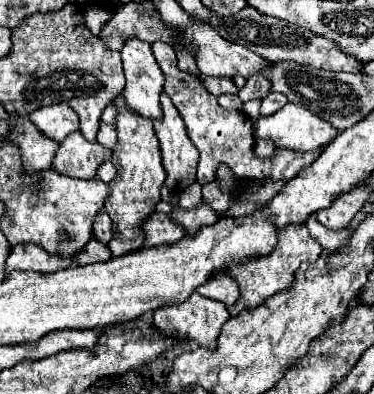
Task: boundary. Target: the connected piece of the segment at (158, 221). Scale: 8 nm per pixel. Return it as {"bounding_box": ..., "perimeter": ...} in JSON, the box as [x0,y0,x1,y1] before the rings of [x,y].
{"bounding_box":[143,213,183,247],"perimeter":[[[151,213],[143,221],[143,233],[145,233],[145,243],[143,247],[157,247],[157,245],[171,245],[179,239],[183,239],[183,229],[169,221],[165,213]]]}

